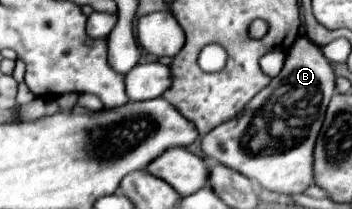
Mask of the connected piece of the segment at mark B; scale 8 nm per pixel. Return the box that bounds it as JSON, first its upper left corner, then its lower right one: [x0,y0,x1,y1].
[202,35,336,193]

